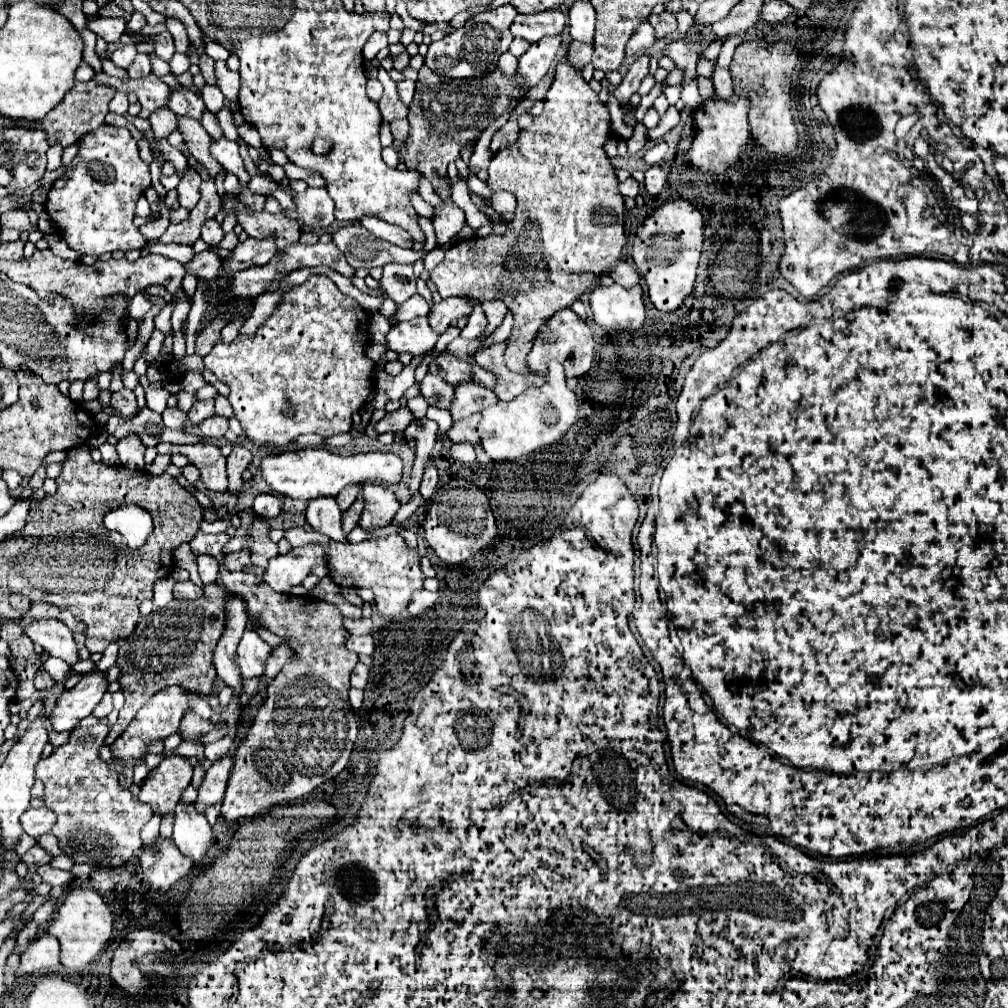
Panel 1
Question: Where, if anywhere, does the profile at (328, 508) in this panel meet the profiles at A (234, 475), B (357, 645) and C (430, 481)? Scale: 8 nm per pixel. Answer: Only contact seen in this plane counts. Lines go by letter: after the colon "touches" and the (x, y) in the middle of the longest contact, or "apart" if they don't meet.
A: apart
B: apart
C: apart

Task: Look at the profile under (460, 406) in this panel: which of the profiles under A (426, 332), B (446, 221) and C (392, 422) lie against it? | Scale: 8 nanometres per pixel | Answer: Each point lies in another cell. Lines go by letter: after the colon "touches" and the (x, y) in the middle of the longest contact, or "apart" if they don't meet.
A: apart
B: apart
C: apart

